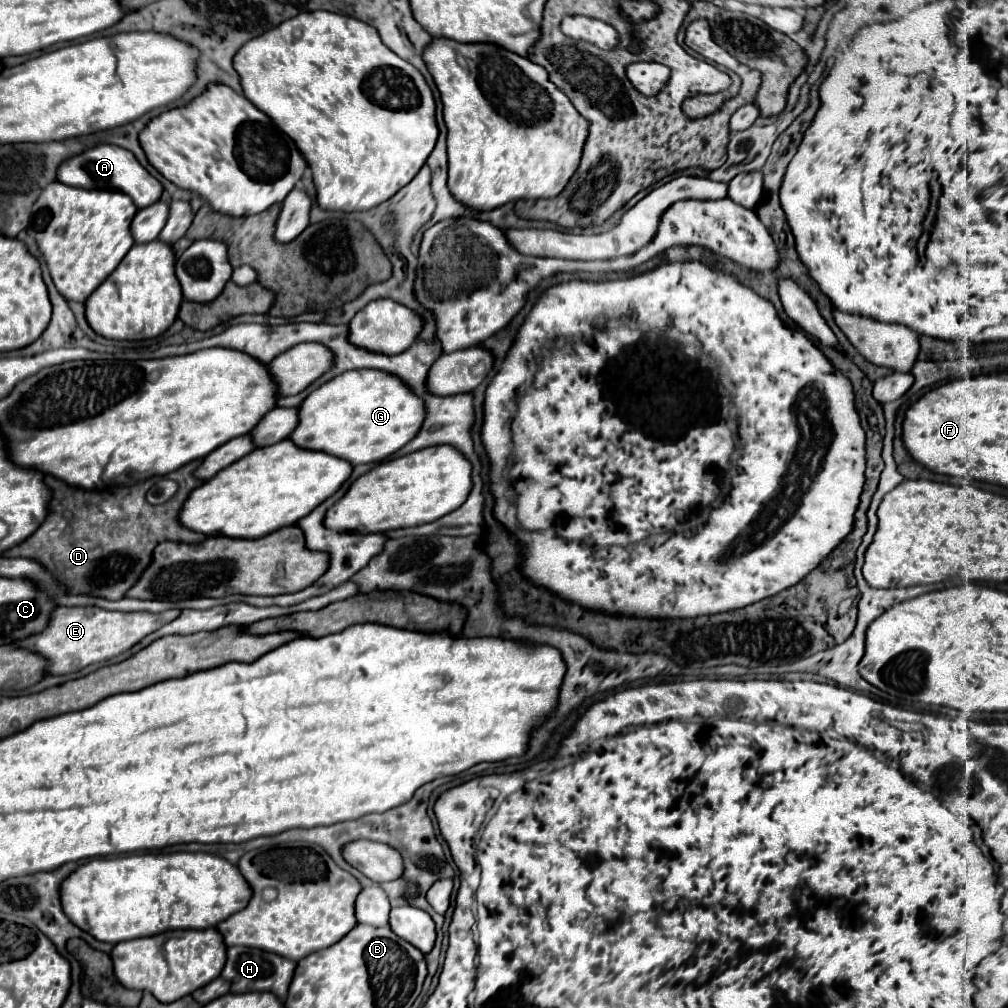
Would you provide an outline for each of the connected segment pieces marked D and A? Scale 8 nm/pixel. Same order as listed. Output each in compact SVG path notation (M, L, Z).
M193 461L167 475L169 479L179 483L179 489L163 505L147 503L145 493L149 489L151 481L137 483L131 487L111 487L111 489L103 489L103 491L87 491L87 489L73 489L71 485L65 485L65 481L57 481L57 477L45 477L45 483L53 491L53 499L51 499L51 507L49 507L49 515L47 515L45 523L29 539L25 539L23 543L5 551L3 555L5 557L33 557L33 559L37 557L37 561L43 563L45 567L49 567L49 571L61 583L65 583L71 593L91 593L91 595L105 597L105 599L123 599L125 593L141 579L145 569L151 565L153 549L161 541L169 539L169 541L195 543L195 541L201 541L203 537L209 537L209 535L187 529L179 521L179 511L181 511L185 499L189 497L189 493L193 489L197 489L203 483L201 479L195 477L195 469L199 465L201 465L201 461Z
M97 145L87 149L85 153L71 157L69 161L61 163L57 171L57 181L69 187L85 187L85 189L107 189L107 191L121 191L133 199L137 209L149 207L149 203L159 201L163 193L163 185L135 159L135 155L117 145Z

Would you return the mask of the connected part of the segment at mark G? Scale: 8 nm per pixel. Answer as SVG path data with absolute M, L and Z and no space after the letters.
M353 369L323 383L301 403L299 425L289 439L297 447L323 451L323 453L347 459L353 465L361 465L361 463L383 461L389 455L397 453L419 433L423 421L425 421L425 401L421 401L421 397L417 397L413 389L405 385L405 381L379 369Z

